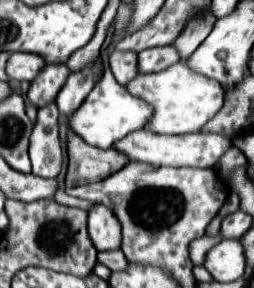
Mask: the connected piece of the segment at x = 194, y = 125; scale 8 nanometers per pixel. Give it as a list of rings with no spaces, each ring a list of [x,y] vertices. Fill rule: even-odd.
[[[180,59],[172,67],[158,73],[138,73],[136,79],[126,83],[126,89],[138,99],[144,99],[152,107],[152,117],[146,129],[160,135],[184,135],[196,133],[202,125],[220,111],[224,103],[224,89],[216,79],[192,71],[186,59]]]

